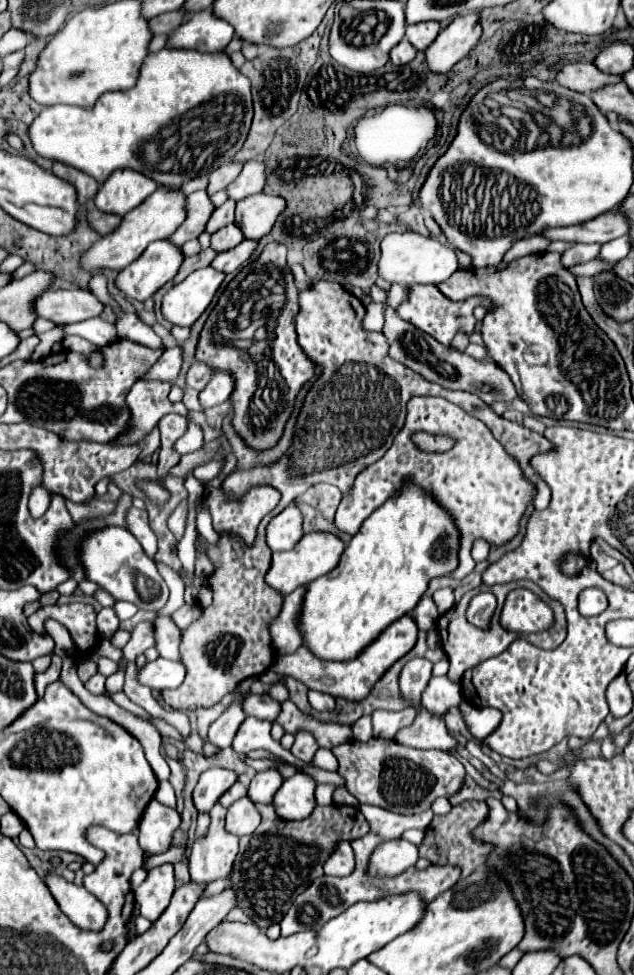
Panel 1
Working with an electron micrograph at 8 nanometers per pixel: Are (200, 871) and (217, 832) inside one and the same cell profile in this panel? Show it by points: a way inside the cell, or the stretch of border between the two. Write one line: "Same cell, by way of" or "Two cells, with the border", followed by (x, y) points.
Same cell, by way of (206, 876)

